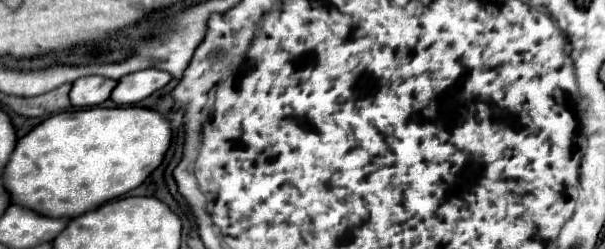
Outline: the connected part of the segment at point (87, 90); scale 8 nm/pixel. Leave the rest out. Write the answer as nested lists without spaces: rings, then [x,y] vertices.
[[[81,77],[73,83],[73,89],[69,93],[71,105],[75,107],[95,107],[107,101],[117,87],[117,81],[109,81],[107,77]]]

